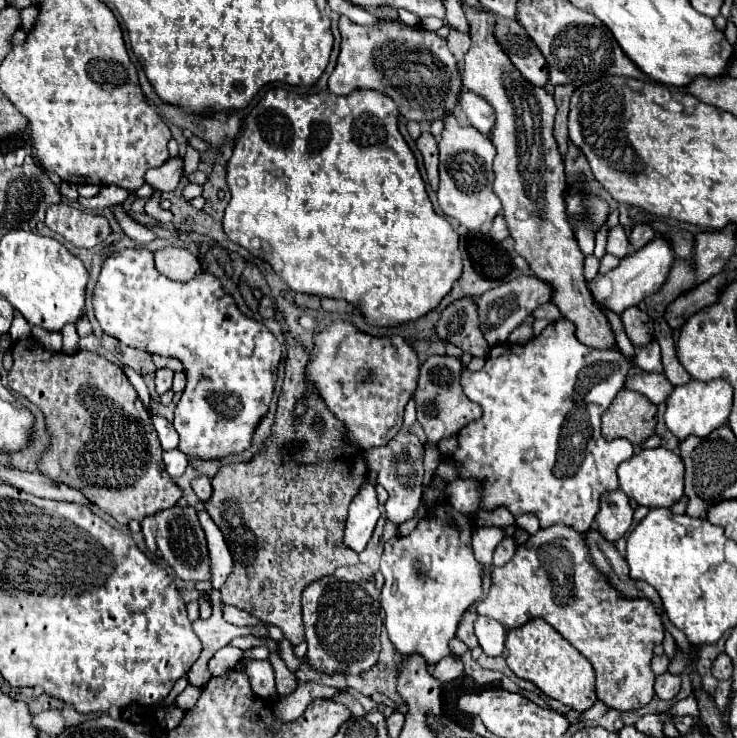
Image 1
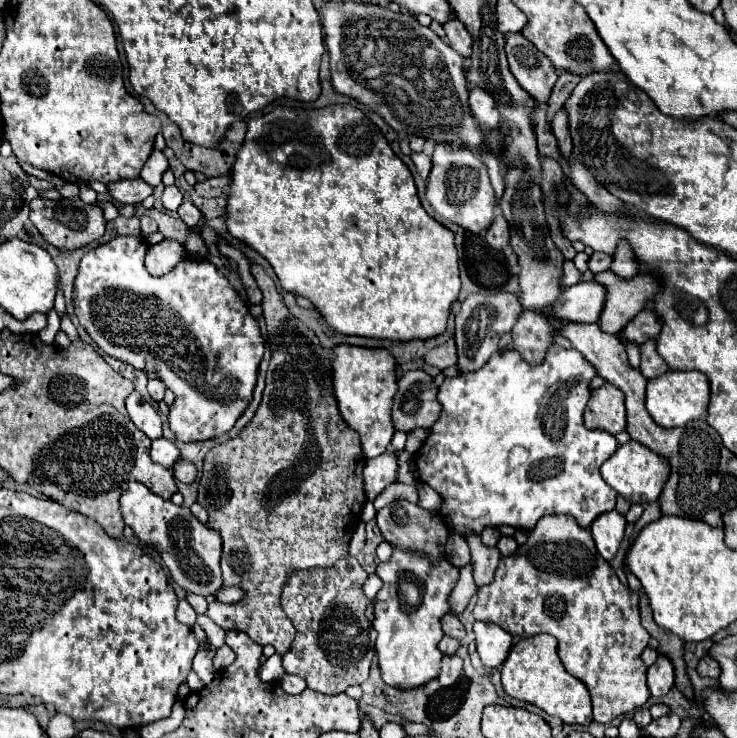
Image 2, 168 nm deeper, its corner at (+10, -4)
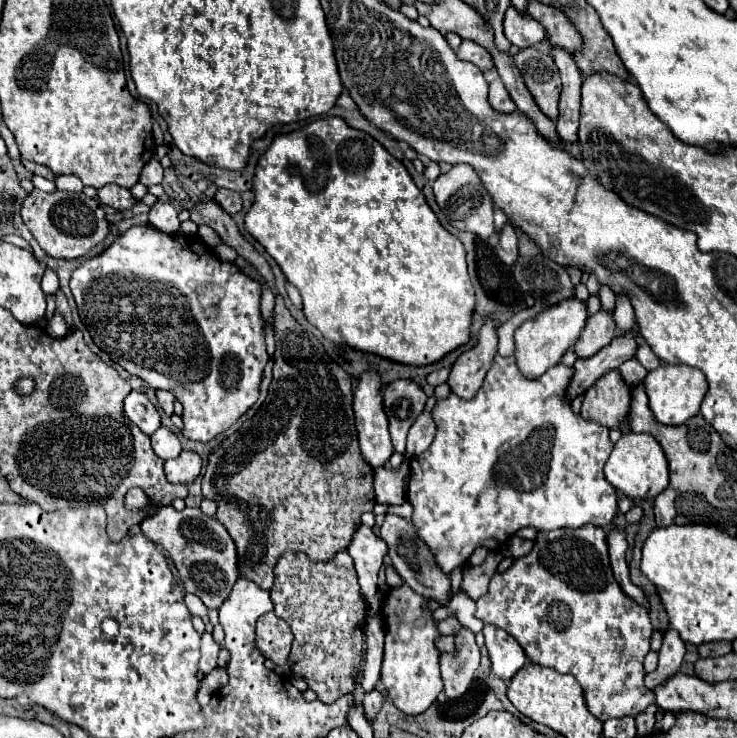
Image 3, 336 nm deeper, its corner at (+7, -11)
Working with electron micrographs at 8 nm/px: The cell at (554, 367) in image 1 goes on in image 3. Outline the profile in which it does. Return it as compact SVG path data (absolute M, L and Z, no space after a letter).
M497 355L473 399L463 401L451 393L433 407L437 435L427 451L411 459L409 503L413 507L411 523L445 575L465 565L477 547L493 551L523 527L551 531L589 523L603 529L611 525L617 515L617 489L605 479L603 467L613 443L607 427L573 415L565 399L571 377L573 367L559 363L539 379L525 381L513 357Z

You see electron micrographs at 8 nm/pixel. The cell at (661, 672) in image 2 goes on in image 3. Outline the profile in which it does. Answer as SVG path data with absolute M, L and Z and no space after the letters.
M669 627L663 635L663 645L659 651L659 667L645 675L645 687L653 689L669 675L677 673L681 667L683 655L685 655L685 643L679 639L679 633L673 627Z

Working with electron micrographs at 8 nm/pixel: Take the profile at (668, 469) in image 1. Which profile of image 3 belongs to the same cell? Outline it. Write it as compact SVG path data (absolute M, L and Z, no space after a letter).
M625 433L605 463L607 481L629 499L655 499L669 485L669 469L663 447L653 435Z

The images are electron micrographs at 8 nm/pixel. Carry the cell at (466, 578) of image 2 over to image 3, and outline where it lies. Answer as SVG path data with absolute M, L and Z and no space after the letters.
M457 591L447 607L439 607L439 609L435 609L435 611L431 613L433 621L439 621L439 619L445 617L445 615L447 615L447 617L449 617L449 615L457 617L457 619L459 619L465 627L469 627L473 633L479 633L479 631L483 629L483 623L475 617L475 601L473 601L473 599L467 599L465 593L459 593L459 591Z

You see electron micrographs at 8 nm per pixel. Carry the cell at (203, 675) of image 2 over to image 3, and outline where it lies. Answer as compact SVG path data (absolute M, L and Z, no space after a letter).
M203 633L201 635L201 663L199 663L199 669L203 673L209 673L217 667L217 655L219 655L221 647L219 643L215 643L215 639L211 637L211 633Z

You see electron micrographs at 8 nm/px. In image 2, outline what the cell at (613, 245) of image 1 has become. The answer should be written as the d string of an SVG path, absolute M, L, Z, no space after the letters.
M594 252L590 256L590 270L592 272L602 272L602 270L608 270L612 264L612 256L604 254L604 252Z

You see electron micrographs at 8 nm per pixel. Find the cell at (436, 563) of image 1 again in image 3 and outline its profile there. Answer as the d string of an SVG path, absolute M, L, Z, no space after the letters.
M407 585L391 589L383 603L387 633L381 683L385 685L387 697L405 715L421 715L435 703L437 695L443 691L443 681L439 673L439 649L435 647L439 631L431 619L431 611L425 605L427 599L411 591L411 587Z

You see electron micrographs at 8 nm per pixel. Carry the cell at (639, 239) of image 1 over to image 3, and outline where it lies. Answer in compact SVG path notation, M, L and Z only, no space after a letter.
M621 295L621 297L617 297L617 309L615 309L613 317L615 317L617 329L619 329L621 333L627 333L627 331L631 331L631 329L635 327L633 307L631 307L631 303L629 303L629 299L627 299L627 297L623 297L623 295Z

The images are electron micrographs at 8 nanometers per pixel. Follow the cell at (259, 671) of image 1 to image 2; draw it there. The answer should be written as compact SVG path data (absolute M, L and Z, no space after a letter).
M280 654L266 658L266 662L258 670L258 676L260 676L262 682L278 682L284 676L284 668L282 668L280 660L282 660Z

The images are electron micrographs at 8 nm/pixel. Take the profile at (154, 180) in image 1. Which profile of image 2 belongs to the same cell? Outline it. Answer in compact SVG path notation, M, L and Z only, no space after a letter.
M142 178L136 180L122 180L120 184L110 184L110 196L124 204L140 204L144 198L148 198L154 188L146 184Z

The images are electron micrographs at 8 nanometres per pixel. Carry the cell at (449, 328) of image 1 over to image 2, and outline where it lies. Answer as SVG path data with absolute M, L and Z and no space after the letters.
M450 338L446 344L438 346L438 348L432 348L426 352L424 360L440 370L448 368L448 366L454 366L456 360L458 360L458 354L456 354L456 344L454 344L454 338Z

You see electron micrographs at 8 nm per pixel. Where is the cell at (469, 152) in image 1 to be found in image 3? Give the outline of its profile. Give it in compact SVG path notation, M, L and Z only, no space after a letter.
M453 165L447 173L439 175L433 183L433 191L437 197L439 209L449 217L451 225L461 231L471 231L479 235L481 239L487 239L493 235L493 201L483 189L481 179L475 175L471 165Z

